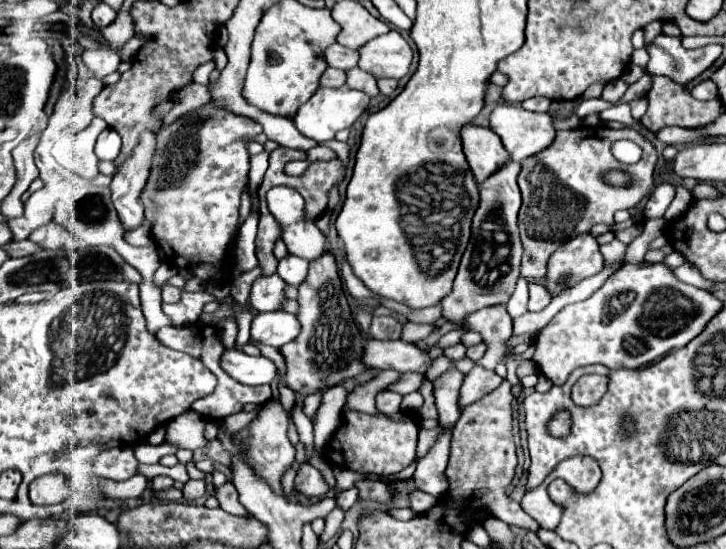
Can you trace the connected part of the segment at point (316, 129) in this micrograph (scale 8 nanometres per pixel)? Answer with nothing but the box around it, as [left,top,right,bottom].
[295,85,369,143]

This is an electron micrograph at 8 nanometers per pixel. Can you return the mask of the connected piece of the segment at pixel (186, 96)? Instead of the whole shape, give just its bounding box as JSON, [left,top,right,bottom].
[163,83,211,125]

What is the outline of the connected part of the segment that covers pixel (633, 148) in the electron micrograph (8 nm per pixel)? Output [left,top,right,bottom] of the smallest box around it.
[611,141,642,163]

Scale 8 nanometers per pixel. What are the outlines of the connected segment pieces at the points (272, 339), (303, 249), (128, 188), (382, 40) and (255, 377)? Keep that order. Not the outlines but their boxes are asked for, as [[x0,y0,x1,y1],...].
[[251,311,301,347],[267,187,325,259],[109,131,155,233],[357,29,413,79],[221,349,277,385]]

